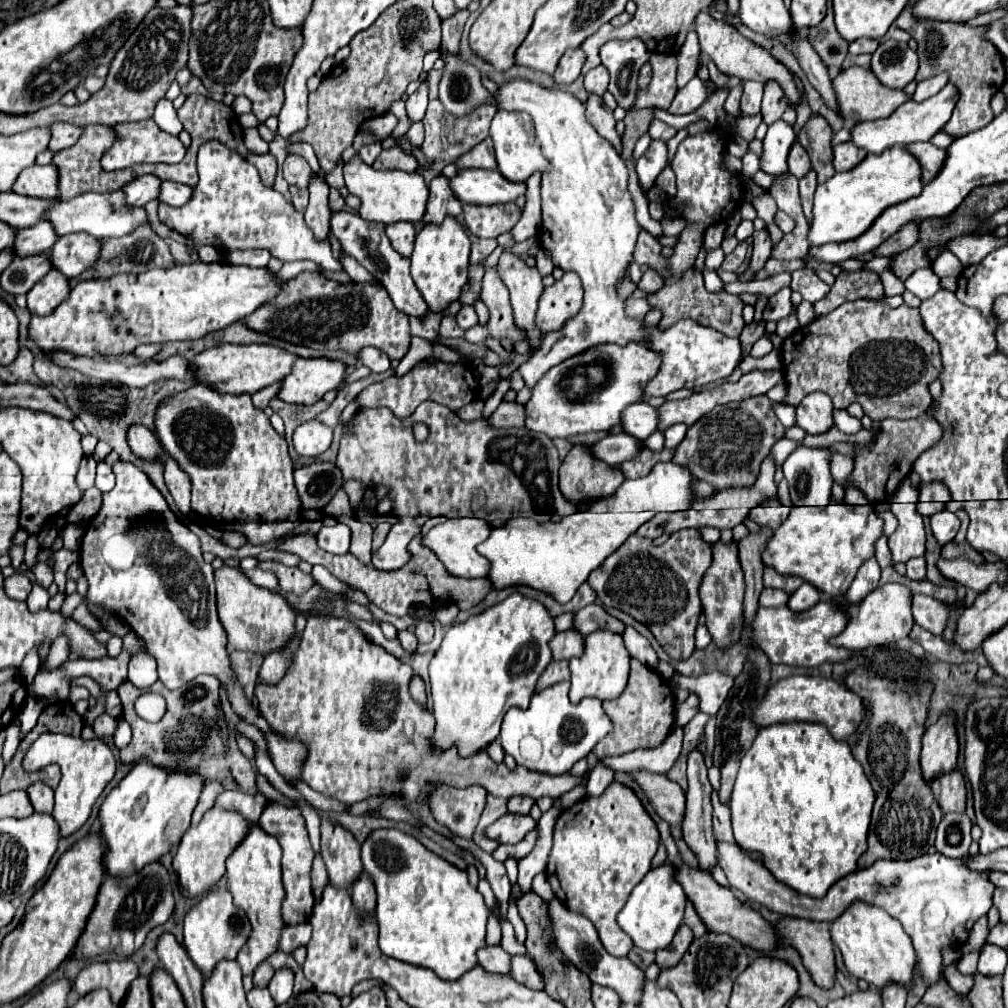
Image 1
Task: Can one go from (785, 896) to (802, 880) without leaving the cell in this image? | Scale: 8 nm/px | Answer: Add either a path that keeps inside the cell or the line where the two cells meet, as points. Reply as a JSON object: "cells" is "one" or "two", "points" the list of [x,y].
{"cells":"two","points":[[763,863],[780,882],[787,884],[790,888],[794,888],[800,894],[807,894],[814,898],[824,897],[834,882],[856,870]]}

